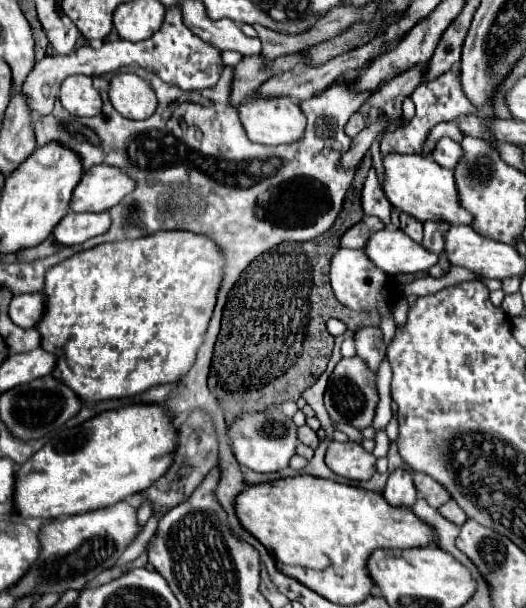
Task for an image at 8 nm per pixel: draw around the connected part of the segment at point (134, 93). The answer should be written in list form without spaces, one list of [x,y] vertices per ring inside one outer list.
[[[117,73],[109,81],[109,99],[115,111],[127,119],[145,119],[155,113],[157,97],[153,89],[133,73]]]

